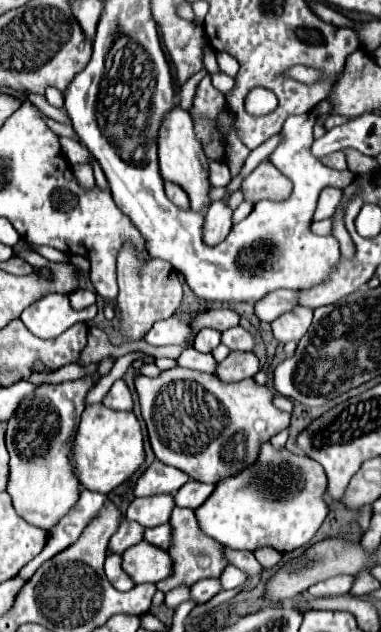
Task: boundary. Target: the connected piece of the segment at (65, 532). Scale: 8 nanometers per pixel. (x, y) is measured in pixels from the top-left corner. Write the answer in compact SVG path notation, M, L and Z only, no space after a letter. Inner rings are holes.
M82 489L78 503L72 507L72 511L70 511L56 527L50 529L46 547L40 551L40 555L36 555L28 565L22 567L20 577L30 579L32 573L34 573L44 561L52 559L52 557L58 555L60 551L68 549L72 543L76 543L76 539L82 535L84 527L88 527L88 523L102 511L106 499L108 499L108 497L104 497L104 495L96 495L94 491Z

